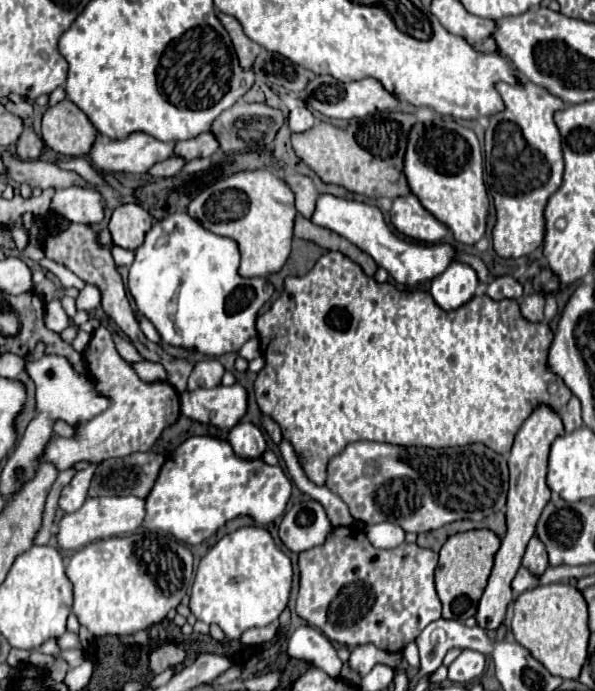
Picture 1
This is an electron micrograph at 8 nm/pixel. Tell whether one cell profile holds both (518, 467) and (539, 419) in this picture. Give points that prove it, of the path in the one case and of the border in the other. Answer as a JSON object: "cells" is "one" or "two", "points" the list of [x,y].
{"cells":"one","points":[[521,439]]}

